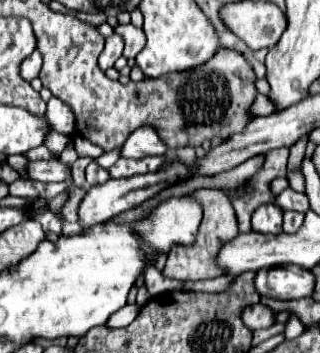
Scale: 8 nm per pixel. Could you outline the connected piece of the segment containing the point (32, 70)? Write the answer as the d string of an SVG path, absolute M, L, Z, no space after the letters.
M33 51L33 53L23 61L23 65L19 67L21 77L23 77L23 79L27 79L27 81L31 81L33 77L37 77L37 75L39 75L39 71L41 71L41 63L43 63L41 55L39 55L37 51Z

